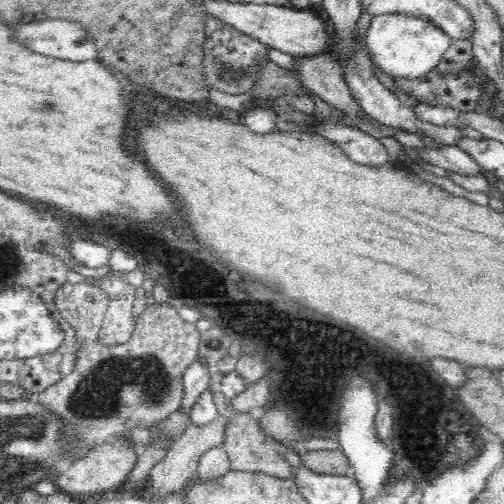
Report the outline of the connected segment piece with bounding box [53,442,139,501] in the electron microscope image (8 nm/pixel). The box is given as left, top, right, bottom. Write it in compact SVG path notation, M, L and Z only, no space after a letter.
M119 442L94 448L85 457L59 470L58 476L53 477L56 491L68 493L76 499L87 501L92 499L95 494L98 495L100 492L118 487L125 482L126 475L130 474L136 464L139 454L134 451L125 444L119 445Z

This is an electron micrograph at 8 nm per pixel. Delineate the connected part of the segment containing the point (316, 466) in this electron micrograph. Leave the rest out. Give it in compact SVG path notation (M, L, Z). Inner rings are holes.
M316 450L302 455L303 466L316 474L346 476L350 474L349 460L342 450Z

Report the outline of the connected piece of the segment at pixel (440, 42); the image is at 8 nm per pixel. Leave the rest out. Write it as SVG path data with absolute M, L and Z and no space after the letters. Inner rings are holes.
M386 12L386 14L374 14L365 32L365 45L368 48L368 52L370 52L374 68L378 68L381 73L389 76L395 83L398 79L416 80L424 76L424 74L432 72L443 59L444 53L452 43L453 40L444 34L442 29L431 24L430 21L402 13Z

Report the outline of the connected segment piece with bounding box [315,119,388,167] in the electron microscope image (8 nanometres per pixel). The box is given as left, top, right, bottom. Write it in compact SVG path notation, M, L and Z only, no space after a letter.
M330 119L317 124L315 129L324 138L339 146L350 159L358 164L379 167L388 160L388 154L382 143L376 137L356 127Z

